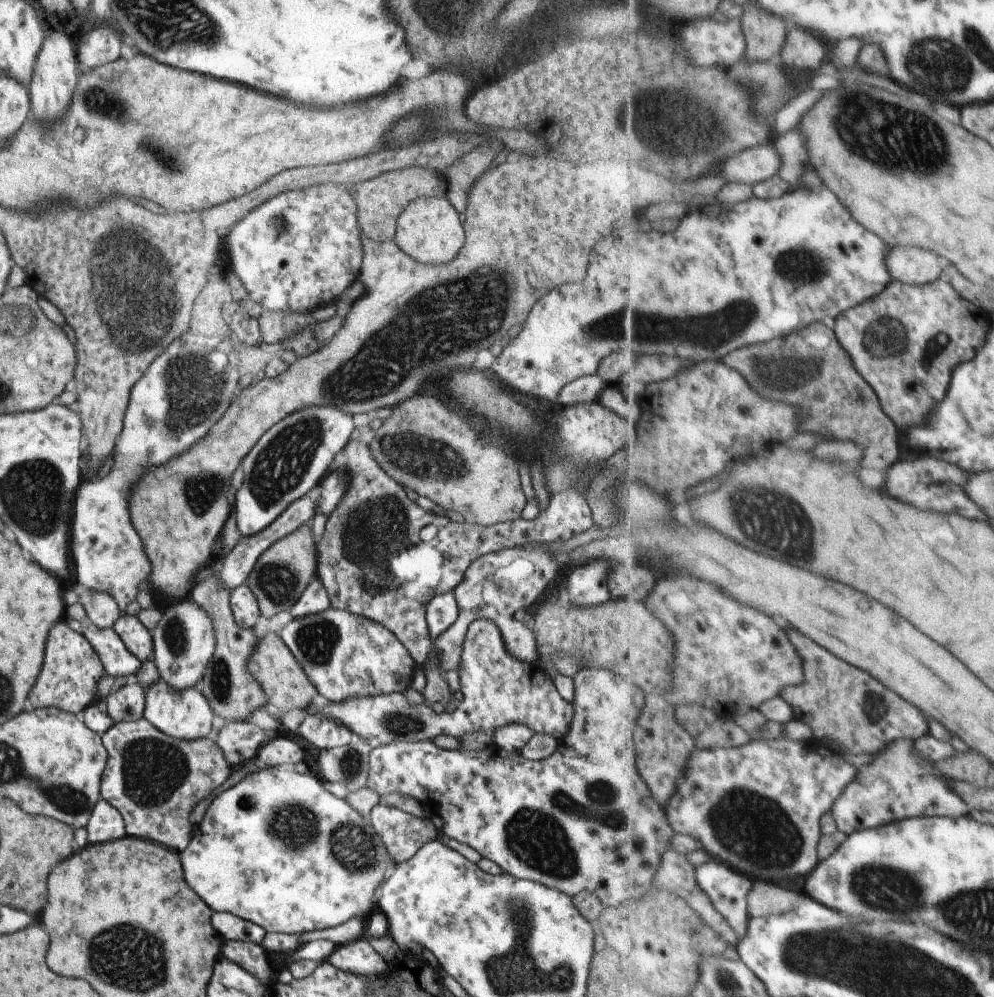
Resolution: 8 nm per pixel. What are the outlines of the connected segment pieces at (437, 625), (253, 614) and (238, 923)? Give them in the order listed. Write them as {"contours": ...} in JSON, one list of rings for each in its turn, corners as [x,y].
{"contours":[[[[453,591],[433,597],[426,606],[425,618],[432,642],[449,628],[458,615],[458,606]]],[[[240,584],[230,592],[228,602],[234,621],[244,629],[252,629],[260,615],[252,590],[246,584]]],[[[215,912],[213,920],[209,918],[209,922],[222,939],[251,941],[260,946],[261,928],[251,922],[245,922],[237,916],[225,914],[225,912]]]]}

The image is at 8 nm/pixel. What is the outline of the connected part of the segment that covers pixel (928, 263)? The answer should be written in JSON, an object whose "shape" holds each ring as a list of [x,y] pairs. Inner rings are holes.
{"shape":[[[893,246],[885,256],[885,264],[893,278],[911,284],[925,284],[937,280],[943,272],[939,258],[923,248],[901,246],[901,254],[899,254],[899,246]]]}

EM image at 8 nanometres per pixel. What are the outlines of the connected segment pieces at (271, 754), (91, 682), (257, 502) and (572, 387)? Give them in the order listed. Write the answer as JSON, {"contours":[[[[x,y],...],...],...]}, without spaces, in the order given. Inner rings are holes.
{"contours":[[[[279,735],[265,743],[257,751],[255,758],[267,767],[291,767],[303,758],[303,752],[293,740]]],[[[66,619],[55,622],[49,628],[45,642],[44,657],[40,673],[29,691],[29,704],[33,708],[53,707],[59,710],[77,714],[97,698],[96,684],[103,676],[103,670],[98,654],[87,642],[81,632],[73,631]]],[[[316,406],[292,412],[268,428],[265,434],[248,450],[241,462],[243,480],[239,489],[235,491],[233,506],[236,525],[241,537],[255,534],[269,526],[288,504],[301,495],[305,495],[305,492],[312,486],[319,484],[321,477],[336,464],[353,428],[351,415],[345,414],[335,407]]],[[[596,374],[577,377],[559,391],[555,403],[561,406],[593,403],[597,400],[603,386],[602,380]]]]}

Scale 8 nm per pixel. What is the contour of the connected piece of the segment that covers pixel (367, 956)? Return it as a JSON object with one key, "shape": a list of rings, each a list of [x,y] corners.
{"shape":[[[363,939],[337,946],[326,960],[338,970],[365,976],[382,974],[387,967],[382,957]]]}

